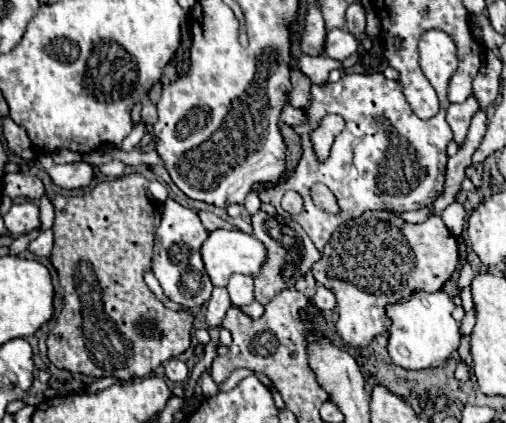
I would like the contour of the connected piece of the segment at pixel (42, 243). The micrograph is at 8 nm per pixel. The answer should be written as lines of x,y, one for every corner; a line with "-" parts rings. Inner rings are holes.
44,231
34,241
30,241
28,251
36,257
48,257
52,251
52,231

